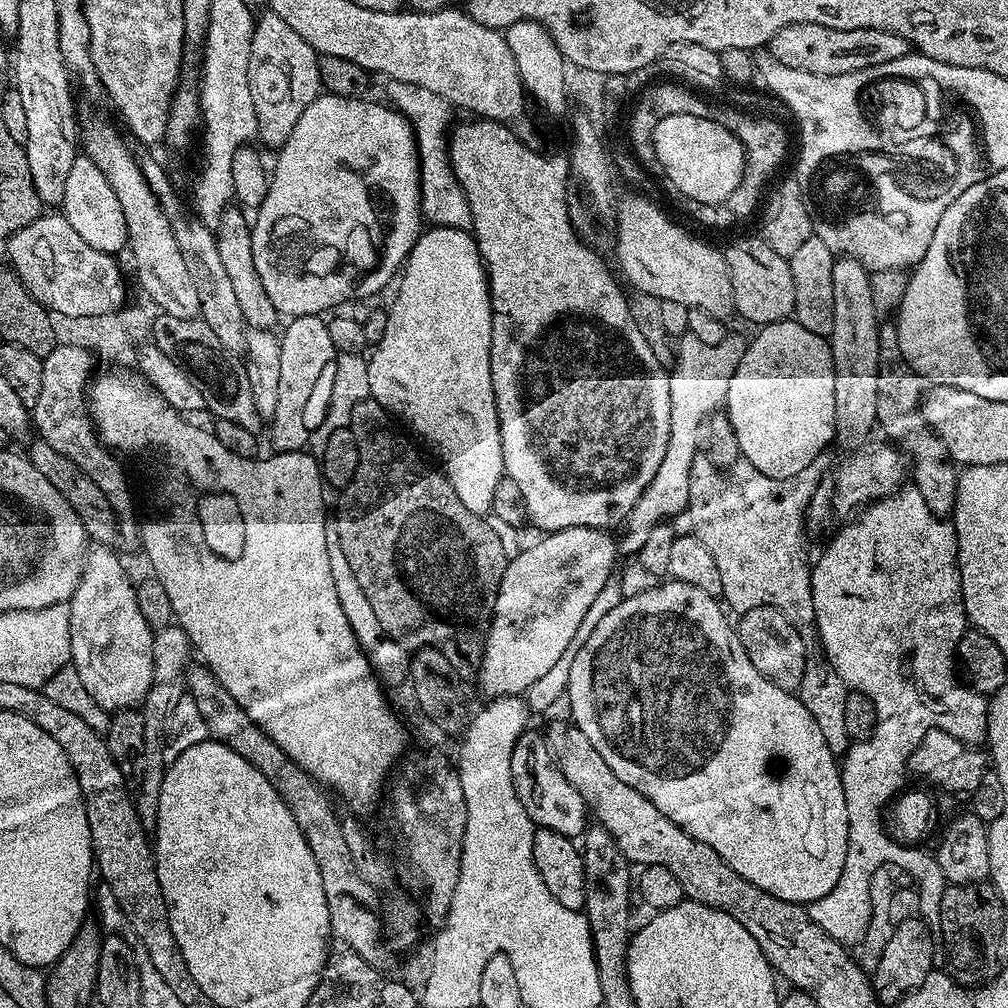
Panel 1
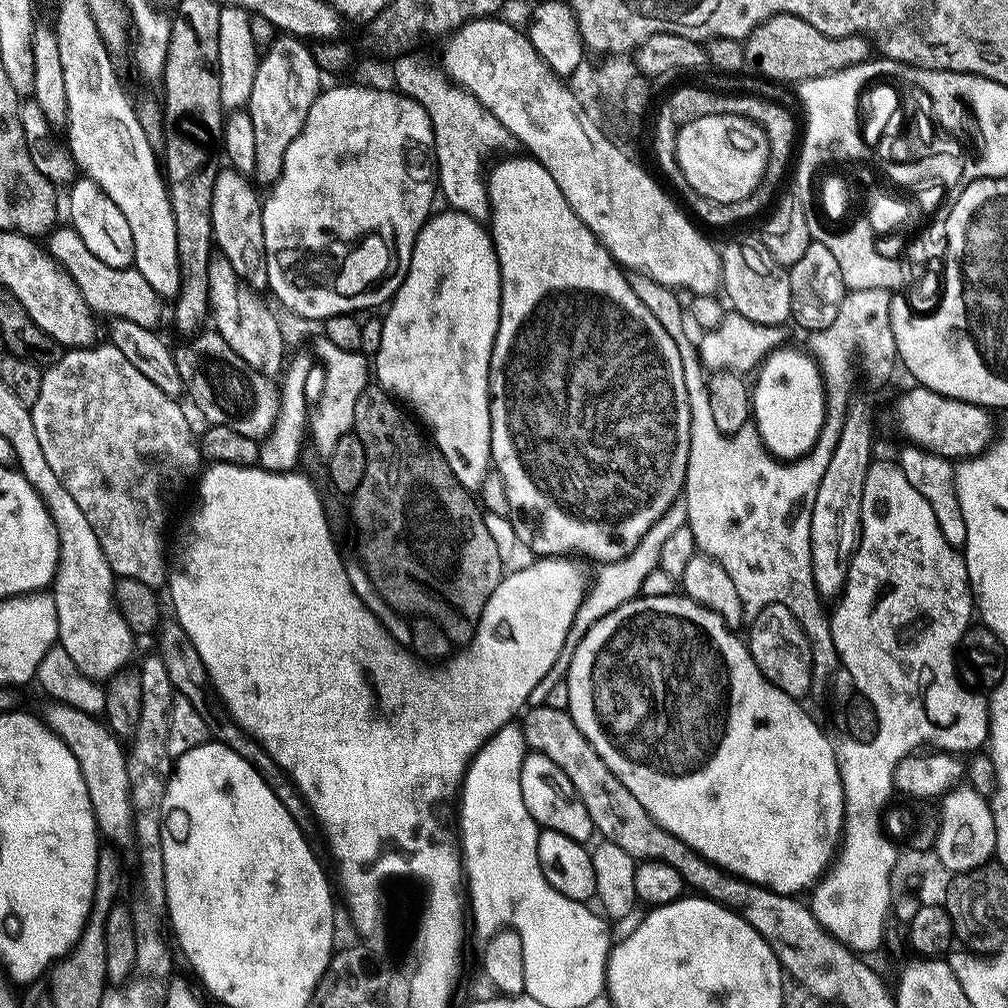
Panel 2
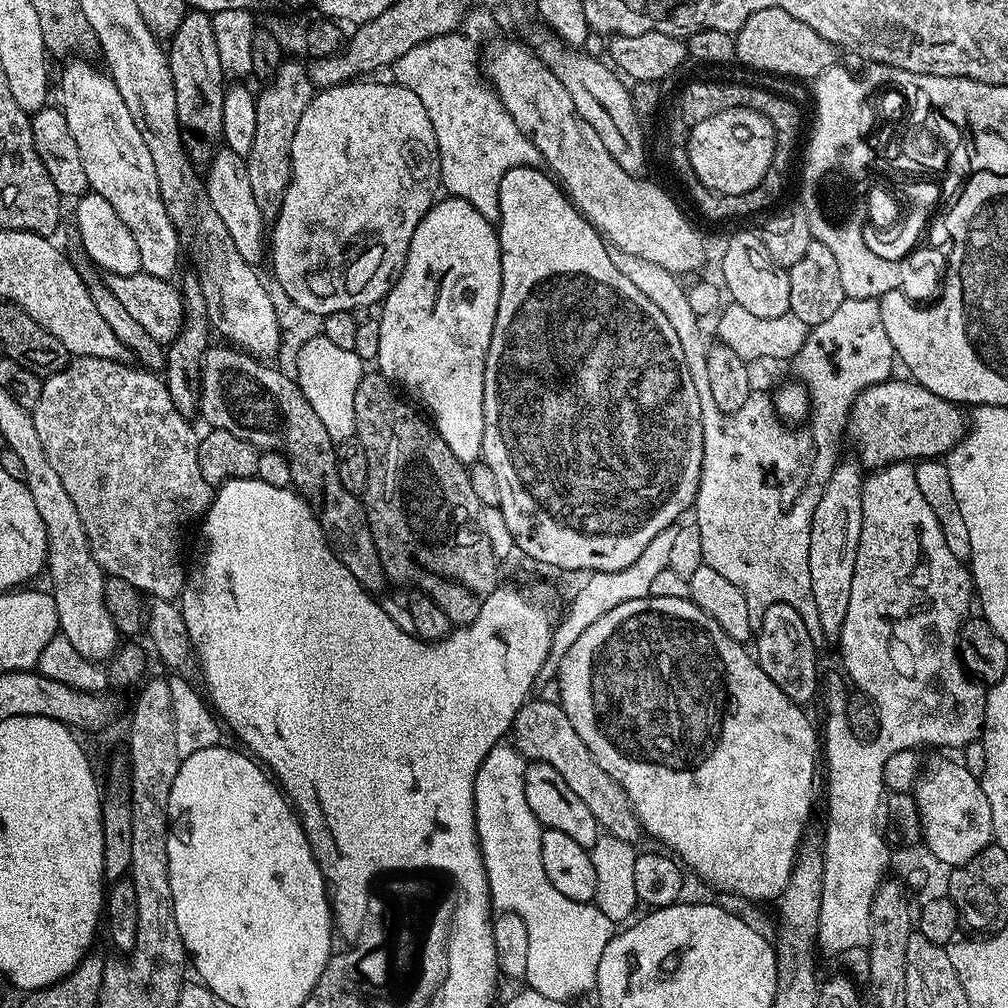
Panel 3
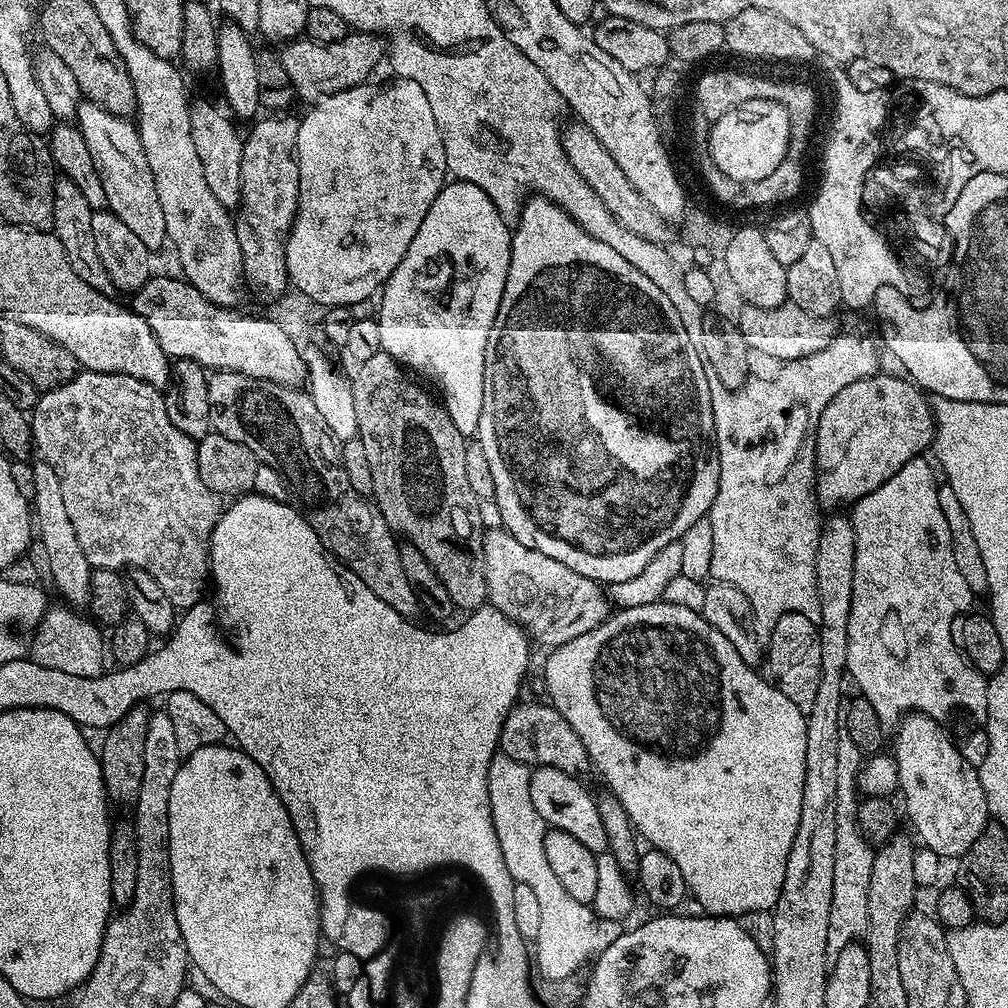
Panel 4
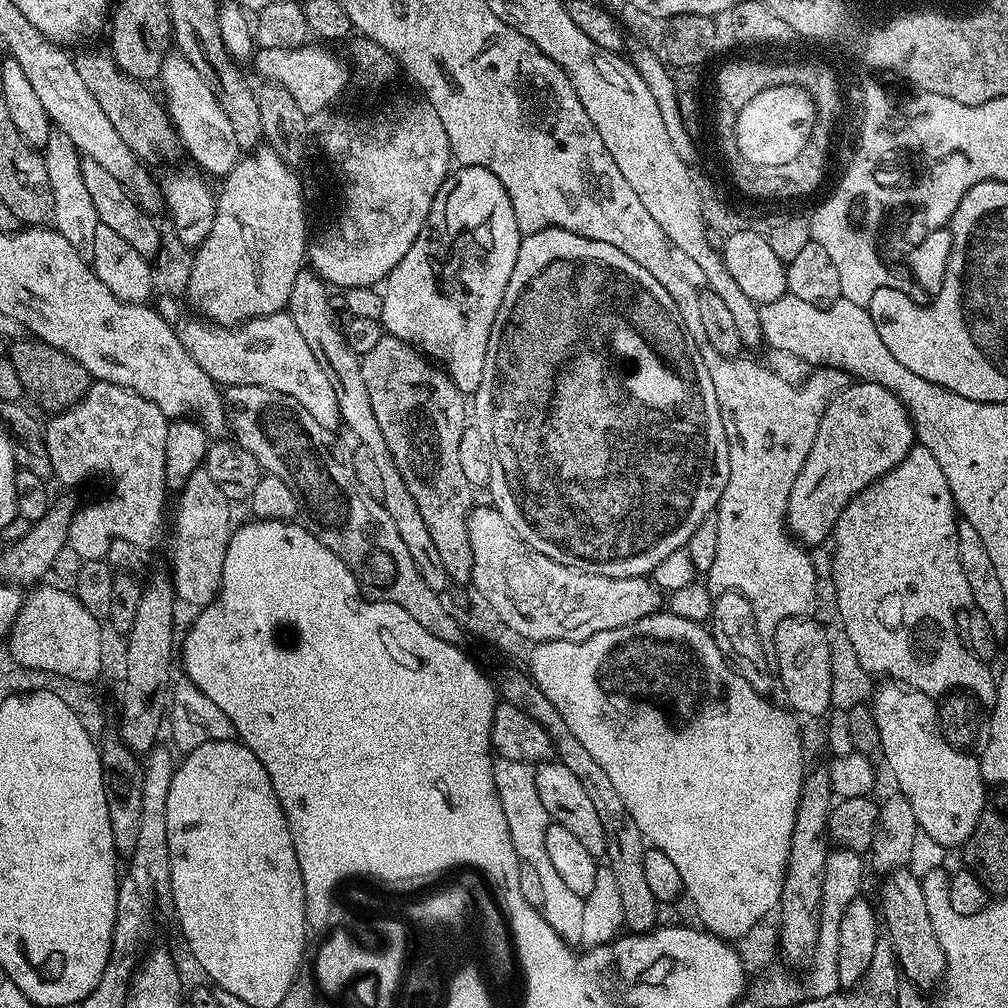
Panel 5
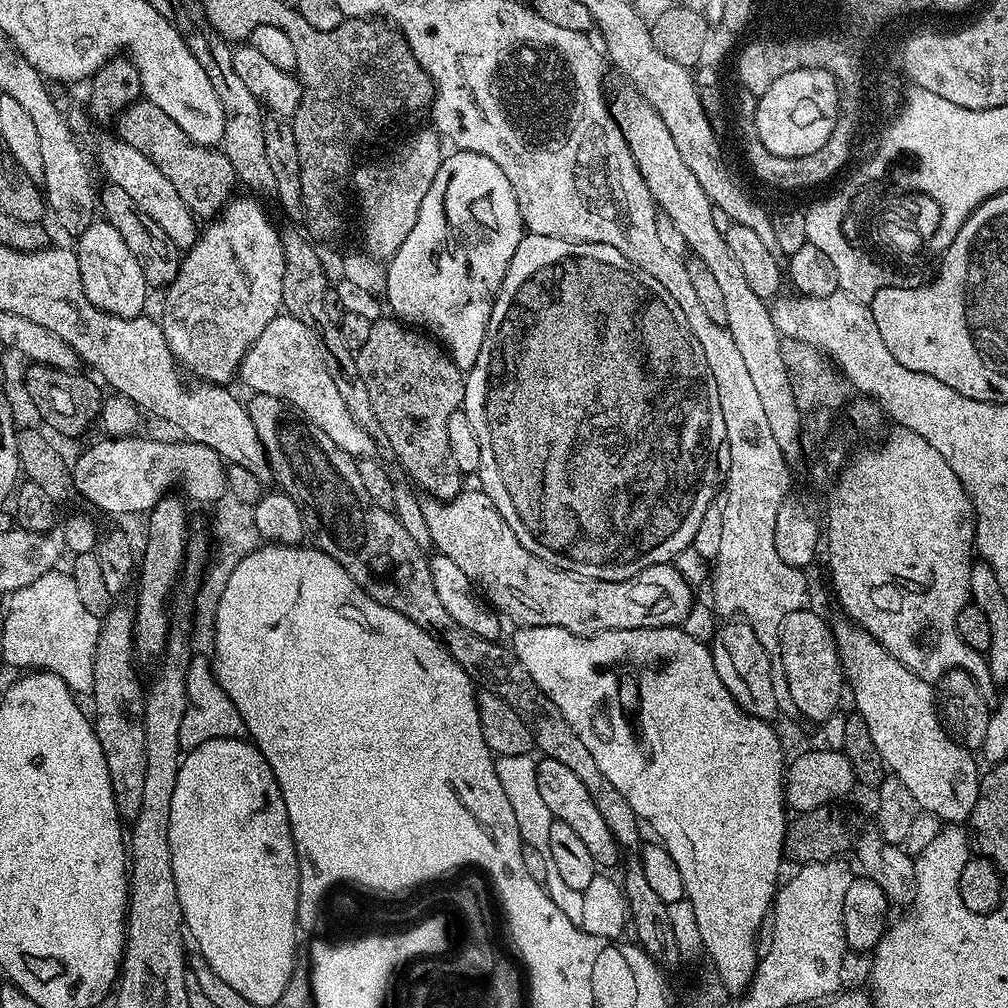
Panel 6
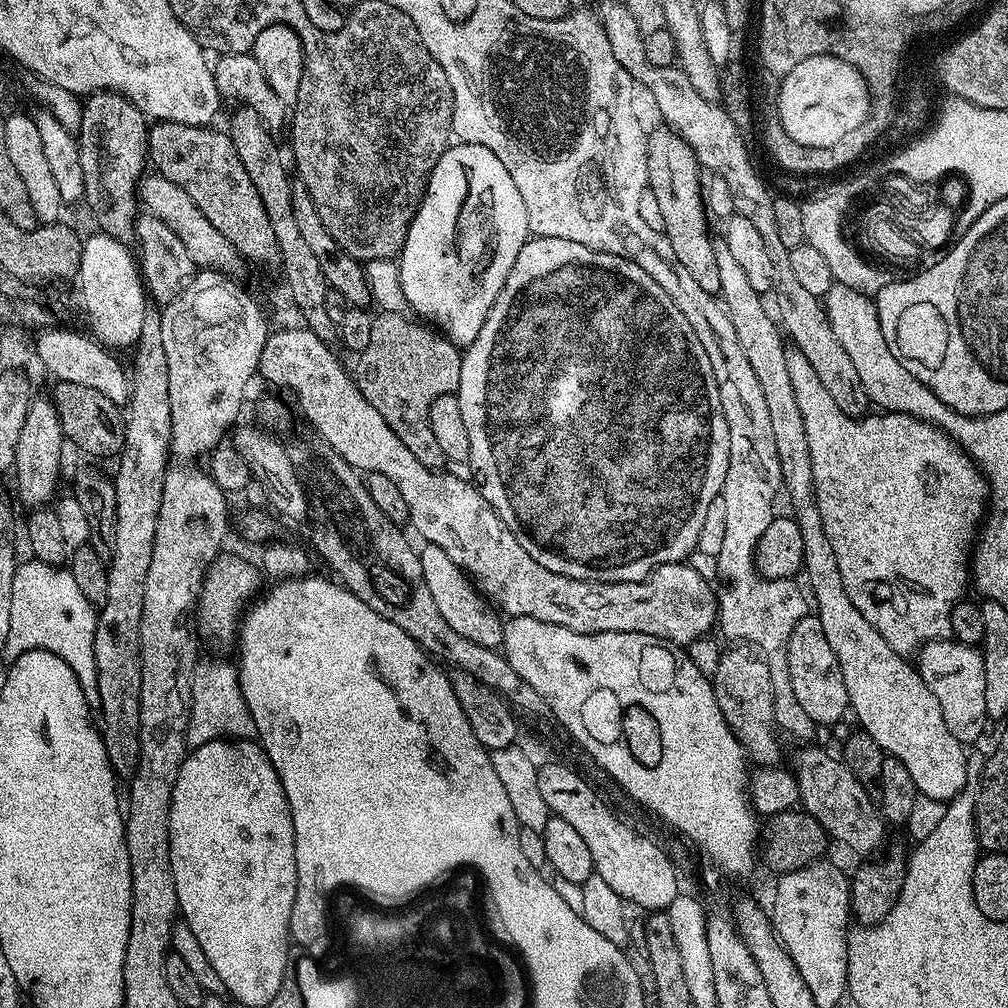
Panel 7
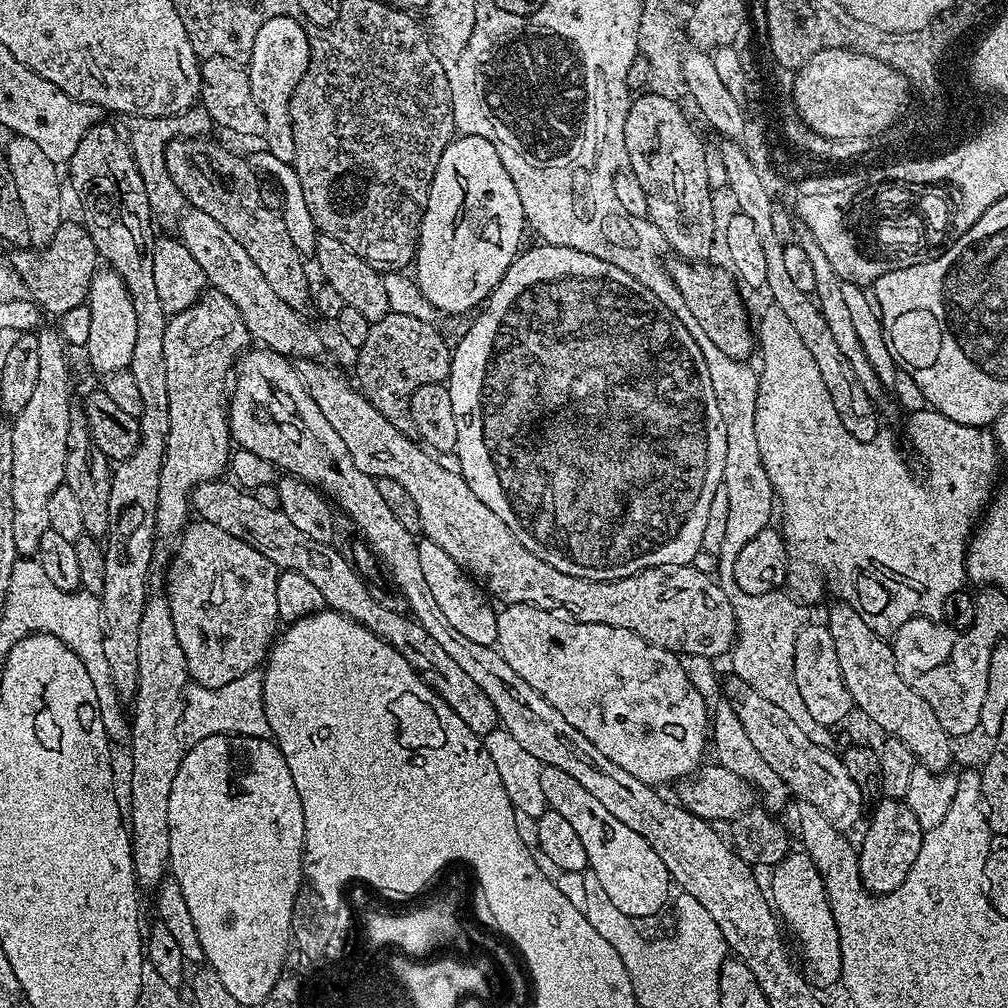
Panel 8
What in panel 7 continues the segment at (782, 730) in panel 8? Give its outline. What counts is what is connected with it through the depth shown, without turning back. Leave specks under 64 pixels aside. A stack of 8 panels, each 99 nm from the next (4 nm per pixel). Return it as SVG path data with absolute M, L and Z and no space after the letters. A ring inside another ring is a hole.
M804 746L800 757L794 763L796 781L800 791L799 803L803 811L812 815L827 832L827 835L845 844L852 852L868 858L884 844L884 828L886 821L880 814L873 793L865 790L862 782L854 778L854 774L844 765L843 759L831 756L820 748Z

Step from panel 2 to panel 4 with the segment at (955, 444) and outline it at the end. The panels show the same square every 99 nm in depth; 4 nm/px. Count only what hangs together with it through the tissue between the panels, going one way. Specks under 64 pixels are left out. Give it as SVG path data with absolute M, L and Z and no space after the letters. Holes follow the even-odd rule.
M877 374L870 378L862 378L858 382L850 382L850 386L845 386L839 394L834 394L834 398L830 398L830 406L826 406L826 410L822 410L822 418L818 418L816 427L816 503L821 509L836 510L839 509L836 508L839 504L851 505L866 494L878 490L878 486L882 486L882 482L894 478L894 474L898 474L898 470L902 470L902 466L906 466L906 462L910 462L916 456L924 456L927 448L929 451L933 447L936 439L936 423L932 417L932 405L929 397L913 384L911 379L905 378L903 375L900 375L901 377L884 375Z

